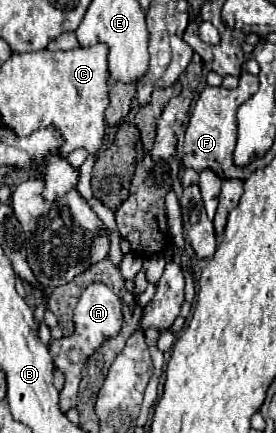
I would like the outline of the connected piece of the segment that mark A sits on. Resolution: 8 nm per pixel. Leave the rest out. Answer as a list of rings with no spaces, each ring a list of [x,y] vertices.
[[[92,283],[86,287],[82,293],[76,309],[74,309],[74,325],[76,331],[72,337],[62,337],[62,339],[52,339],[50,341],[50,355],[54,359],[54,365],[64,371],[66,375],[66,385],[60,393],[60,411],[68,413],[72,407],[76,407],[76,397],[78,397],[78,383],[82,379],[82,367],[86,365],[88,357],[110,337],[118,335],[122,327],[122,303],[114,295],[112,289],[108,289],[104,283]]]

